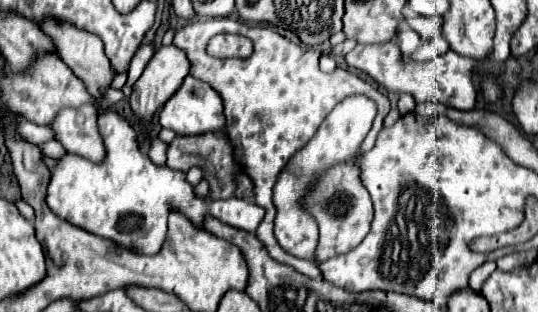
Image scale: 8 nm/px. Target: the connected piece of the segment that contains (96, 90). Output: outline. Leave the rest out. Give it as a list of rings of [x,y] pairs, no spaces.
[[[46,20],[46,24],[38,24],[38,26],[42,28],[42,32],[46,32],[46,36],[50,36],[54,40],[54,46],[58,48],[56,54],[86,84],[88,92],[96,98],[102,96],[104,88],[108,88],[114,78],[110,60],[106,60],[106,54],[102,48],[102,40],[90,32],[82,32],[82,30],[74,28],[72,24],[58,24],[58,20]]]

